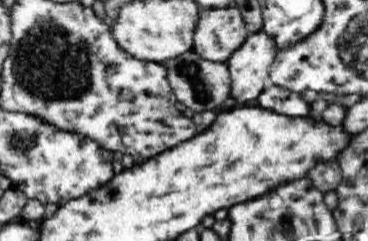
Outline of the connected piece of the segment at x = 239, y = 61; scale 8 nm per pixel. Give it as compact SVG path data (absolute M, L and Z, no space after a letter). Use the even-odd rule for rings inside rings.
M264 28L249 33L227 63L231 94L239 103L255 100L269 84L269 69L277 54L275 37Z

